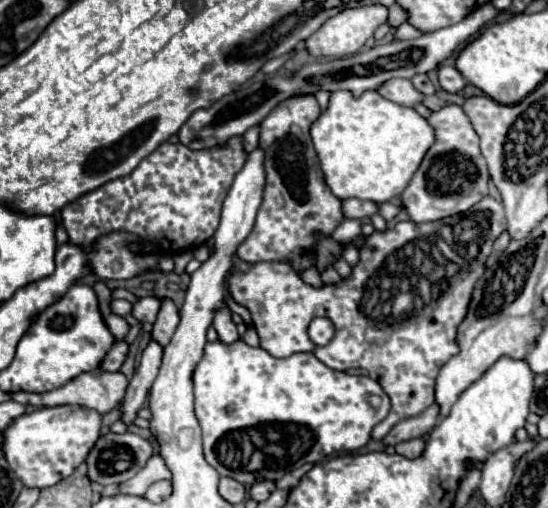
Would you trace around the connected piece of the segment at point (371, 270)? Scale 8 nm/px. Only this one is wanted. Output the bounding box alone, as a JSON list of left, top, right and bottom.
[229,195,507,441]

